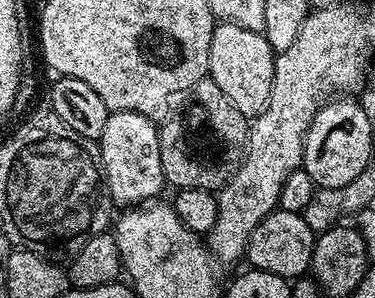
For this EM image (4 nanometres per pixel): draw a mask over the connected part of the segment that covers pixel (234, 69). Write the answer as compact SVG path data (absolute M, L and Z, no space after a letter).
M220 22L212 29L208 51L208 76L218 86L218 90L222 90L226 98L230 98L238 114L255 118L270 102L276 58L277 53L272 51L263 32L242 30L242 26Z

